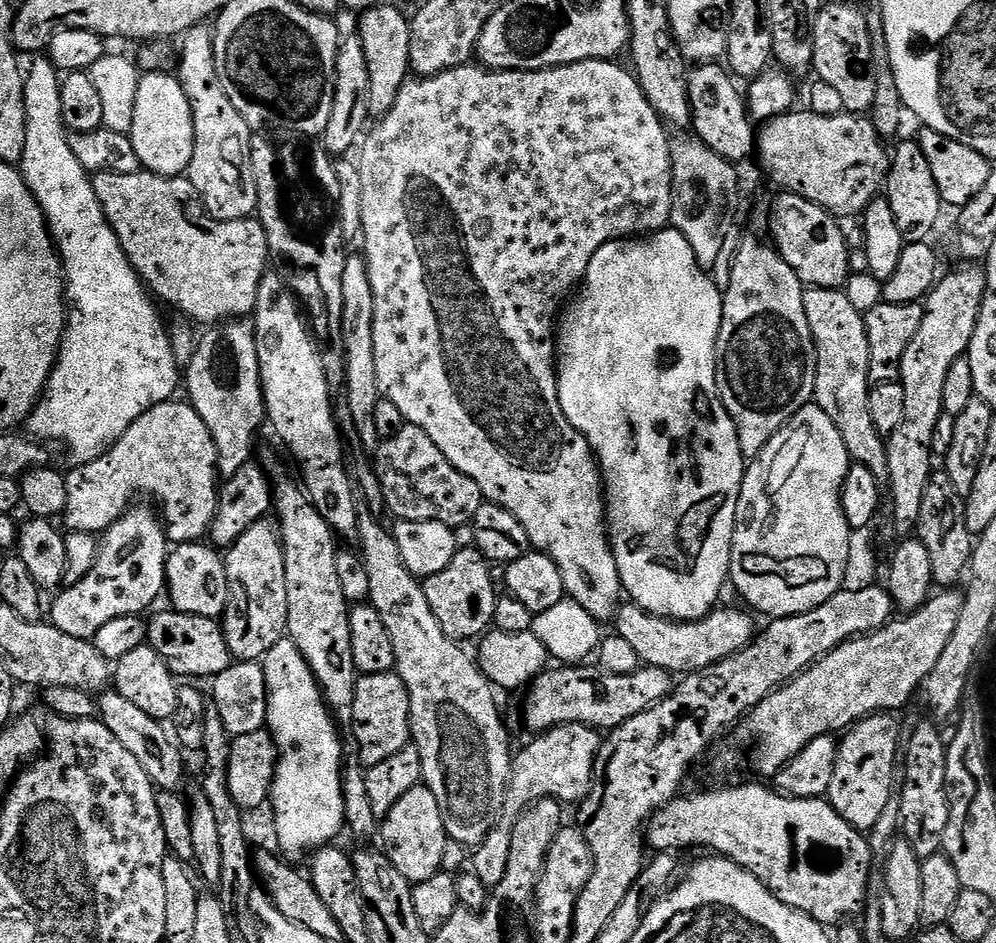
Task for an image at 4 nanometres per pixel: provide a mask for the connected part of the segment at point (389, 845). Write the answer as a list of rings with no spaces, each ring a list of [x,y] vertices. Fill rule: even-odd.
[[[421,786],[407,792],[394,806],[394,810],[390,810],[390,814],[383,817],[378,836],[379,839],[384,839],[383,852],[388,855],[390,862],[394,862],[394,866],[398,866],[398,874],[402,874],[402,878],[406,878],[409,884],[415,886],[426,882],[426,878],[434,878],[434,874],[441,871],[442,850],[449,840],[448,831],[444,829],[444,819],[442,810],[438,806],[438,798],[434,798],[434,794],[428,788]]]

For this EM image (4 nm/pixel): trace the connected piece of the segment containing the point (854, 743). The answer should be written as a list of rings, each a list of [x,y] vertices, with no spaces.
[[[892,714],[867,716],[865,720],[857,720],[839,741],[834,778],[830,778],[826,799],[839,816],[850,822],[850,826],[871,830],[882,810],[886,810],[886,802],[894,798],[898,784],[898,757],[902,752],[900,724],[896,719]]]

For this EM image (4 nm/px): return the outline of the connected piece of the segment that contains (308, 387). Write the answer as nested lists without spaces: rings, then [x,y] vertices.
[[[265,271],[264,281],[258,286],[254,313],[266,420],[269,425],[272,423],[277,438],[300,463],[300,472],[304,475],[302,487],[314,502],[318,514],[326,518],[337,537],[355,537],[361,509],[356,508],[358,492],[353,477],[349,469],[348,472],[344,469],[346,444],[336,423],[334,396],[328,391],[324,357],[309,325],[306,320],[304,325],[300,317],[300,308],[287,282],[272,271]]]

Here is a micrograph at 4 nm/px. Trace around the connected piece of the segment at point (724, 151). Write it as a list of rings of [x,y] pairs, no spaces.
[[[704,62],[688,73],[688,101],[692,107],[694,136],[722,158],[739,162],[753,155],[757,133],[745,97],[736,89],[737,81],[716,62]]]

